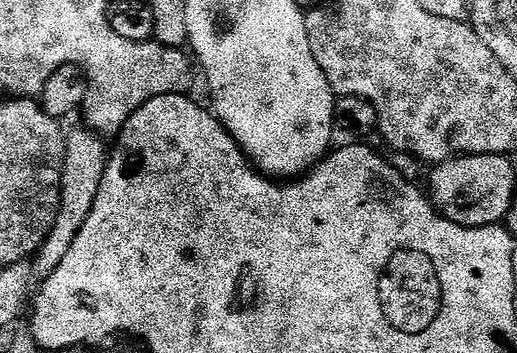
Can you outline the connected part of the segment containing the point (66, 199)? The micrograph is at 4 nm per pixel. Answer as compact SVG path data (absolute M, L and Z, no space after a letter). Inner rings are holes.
M68 131L64 141L64 160L60 170L60 208L54 221L54 229L46 237L40 250L34 256L32 274L37 280L49 279L62 265L66 253L74 246L74 237L86 225L86 217L90 217L90 209L94 209L94 197L98 197L98 189L102 189L104 164L107 163L109 152L104 151L104 143L92 131Z

